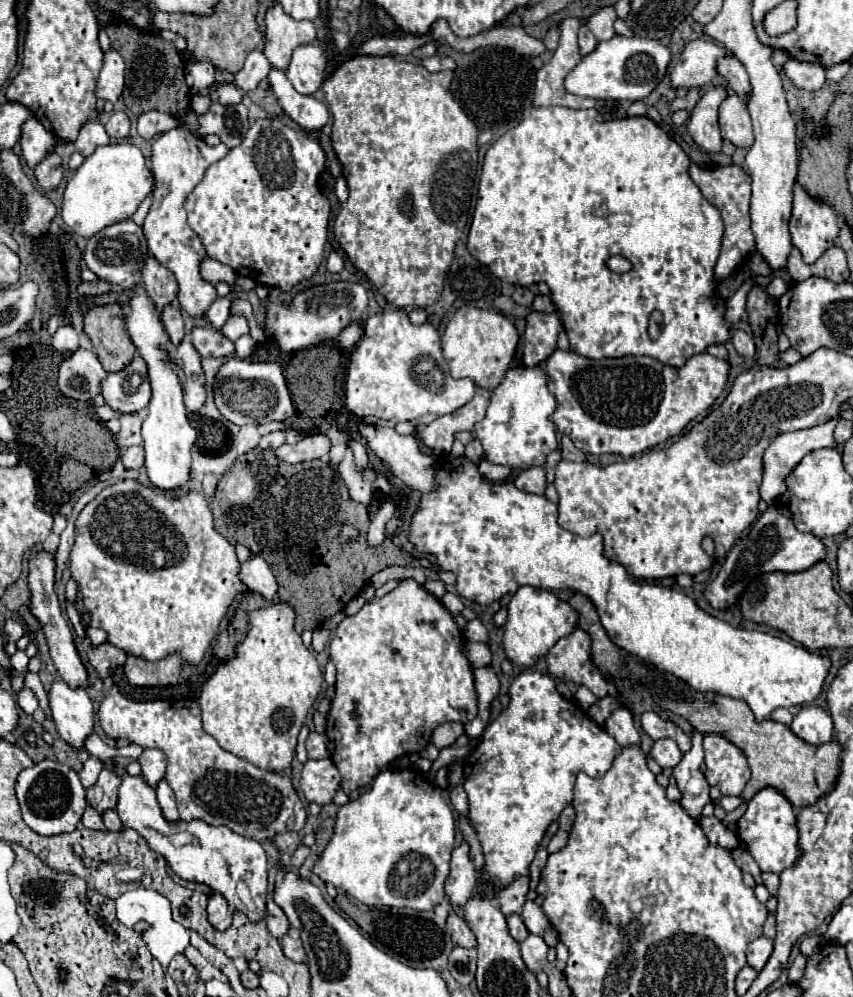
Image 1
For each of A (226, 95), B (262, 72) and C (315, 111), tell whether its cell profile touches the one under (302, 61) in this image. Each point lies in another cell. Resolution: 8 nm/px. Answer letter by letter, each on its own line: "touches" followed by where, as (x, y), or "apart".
A: apart
B: apart
C: touches (295, 88)

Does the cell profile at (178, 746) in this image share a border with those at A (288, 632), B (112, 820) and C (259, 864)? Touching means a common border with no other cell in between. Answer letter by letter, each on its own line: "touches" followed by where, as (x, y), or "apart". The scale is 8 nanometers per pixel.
A: touches (228, 750)
B: apart
C: touches (223, 826)

